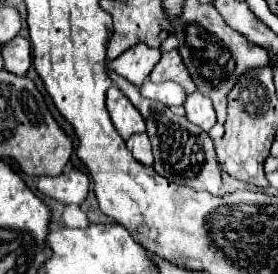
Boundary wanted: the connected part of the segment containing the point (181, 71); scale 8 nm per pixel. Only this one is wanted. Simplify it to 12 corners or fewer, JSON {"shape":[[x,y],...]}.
{"shape":[[177,49],[161,55],[149,81],[175,81],[195,91]]}

